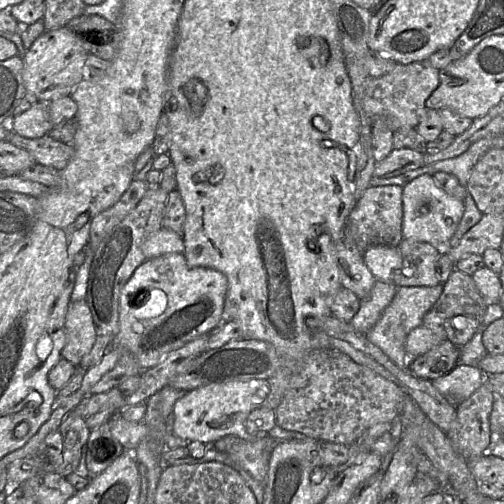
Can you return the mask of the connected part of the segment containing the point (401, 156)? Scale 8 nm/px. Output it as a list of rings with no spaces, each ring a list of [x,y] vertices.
[[[393,149],[383,160],[375,163],[373,176],[393,178],[424,166],[424,153],[412,149]]]

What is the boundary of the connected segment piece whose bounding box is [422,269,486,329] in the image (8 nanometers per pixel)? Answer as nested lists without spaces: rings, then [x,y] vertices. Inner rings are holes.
[[[454,269],[444,284],[440,297],[424,315],[422,325],[442,329],[448,319],[458,315],[473,316],[480,320],[485,310],[486,304],[473,278]]]

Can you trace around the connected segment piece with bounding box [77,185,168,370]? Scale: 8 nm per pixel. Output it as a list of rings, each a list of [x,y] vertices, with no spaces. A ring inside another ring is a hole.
[[[150,185],[135,208],[101,239],[94,252],[90,265],[86,302],[90,308],[95,325],[96,338],[90,352],[85,355],[79,366],[89,370],[106,353],[106,347],[116,339],[119,332],[119,300],[121,290],[136,268],[146,259],[142,246],[147,237],[162,227],[162,217],[168,192],[158,185]]]

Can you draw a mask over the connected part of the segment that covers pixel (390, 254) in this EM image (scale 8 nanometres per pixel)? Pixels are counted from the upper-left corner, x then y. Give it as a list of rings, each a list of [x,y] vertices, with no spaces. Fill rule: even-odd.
[[[370,246],[363,252],[364,263],[376,281],[391,282],[393,274],[403,265],[398,247]]]

